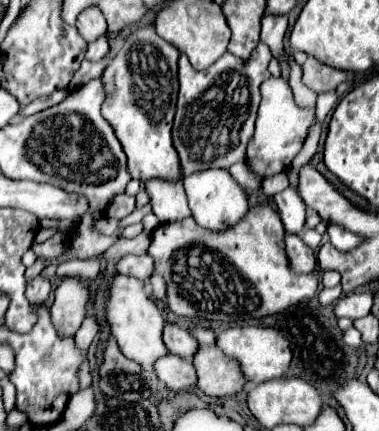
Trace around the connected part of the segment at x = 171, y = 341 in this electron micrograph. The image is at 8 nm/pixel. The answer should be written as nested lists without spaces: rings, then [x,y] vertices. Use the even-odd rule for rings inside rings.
[[[166,323],[164,327],[164,343],[172,355],[192,359],[196,355],[196,349],[200,347],[198,341],[190,335],[190,331],[176,323]]]

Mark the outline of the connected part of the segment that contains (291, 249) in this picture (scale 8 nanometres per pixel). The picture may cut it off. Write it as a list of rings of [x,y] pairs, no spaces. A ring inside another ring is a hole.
[[[286,233],[284,241],[286,241],[286,253],[288,253],[292,269],[296,273],[312,273],[316,267],[316,253],[308,249],[308,245],[304,245],[300,235]]]

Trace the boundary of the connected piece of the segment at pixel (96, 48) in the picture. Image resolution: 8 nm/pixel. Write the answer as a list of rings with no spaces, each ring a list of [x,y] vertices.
[[[106,35],[102,39],[96,39],[88,45],[88,53],[86,53],[86,59],[88,61],[94,61],[94,59],[100,59],[104,53],[108,51],[108,41],[106,41]]]

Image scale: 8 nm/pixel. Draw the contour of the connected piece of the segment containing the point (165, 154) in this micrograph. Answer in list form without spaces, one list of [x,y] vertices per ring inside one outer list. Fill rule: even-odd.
[[[140,27],[132,31],[102,77],[114,77],[114,91],[102,105],[102,115],[112,117],[115,135],[128,155],[128,171],[134,179],[180,181],[180,161],[172,145],[172,119],[178,89],[168,89],[168,77],[178,77],[178,49],[158,37],[156,29]]]

